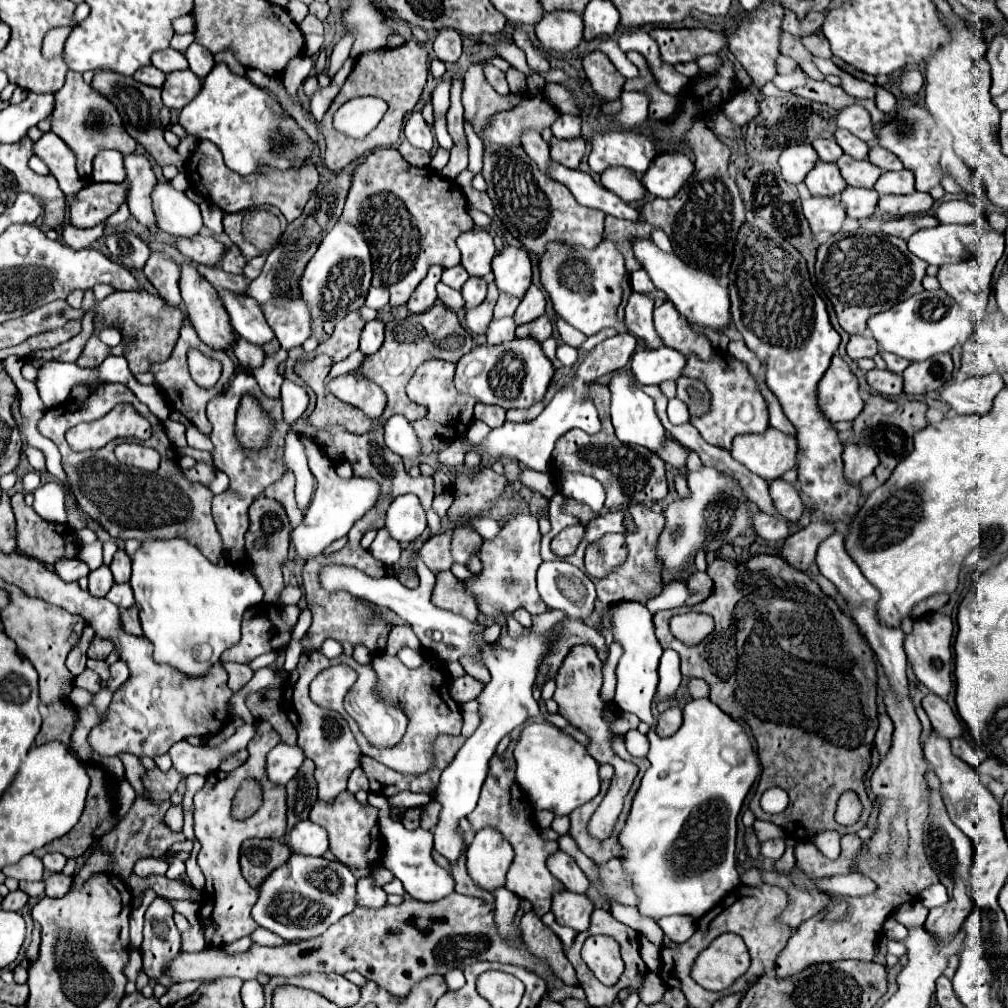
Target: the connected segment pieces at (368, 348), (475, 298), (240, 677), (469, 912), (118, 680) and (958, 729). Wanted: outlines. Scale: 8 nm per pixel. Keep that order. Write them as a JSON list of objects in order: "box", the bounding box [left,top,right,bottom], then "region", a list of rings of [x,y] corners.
[{"box":[361,320,385,354],"region":[[[371,320],[365,324],[363,332],[361,332],[361,352],[363,354],[373,354],[381,348],[383,344],[383,332],[385,332],[385,324],[379,320]]]},{"box":[461,278,487,308],"region":[[[469,278],[465,286],[461,288],[461,294],[465,298],[465,308],[473,308],[481,304],[487,296],[487,280],[485,278]]]},{"box":[223,662,253,692],"region":[[[223,662],[223,668],[229,674],[229,688],[233,692],[237,692],[239,688],[243,688],[247,684],[247,680],[253,676],[253,672],[249,670],[247,664],[235,664],[235,662]]]},{"box":[165,891,565,998],"region":[[[455,891],[447,898],[437,900],[437,902],[419,902],[413,898],[405,898],[397,906],[385,904],[383,908],[377,908],[377,910],[359,906],[349,916],[343,916],[343,920],[333,924],[333,928],[329,928],[319,938],[301,940],[295,944],[287,942],[275,948],[253,944],[247,952],[241,952],[241,954],[227,954],[225,948],[215,948],[215,946],[205,948],[201,952],[179,952],[167,964],[165,974],[171,978],[173,984],[177,984],[177,982],[187,982],[187,980],[217,980],[225,976],[255,980],[259,974],[285,976],[285,978],[301,976],[301,974],[341,974],[343,976],[345,972],[355,970],[363,974],[367,980],[373,980],[379,988],[385,988],[391,996],[405,998],[409,996],[409,990],[413,990],[415,984],[419,984],[427,976],[433,976],[433,974],[447,976],[451,970],[455,968],[463,970],[465,966],[471,966],[475,962],[503,962],[503,964],[515,964],[521,968],[531,968],[531,972],[537,972],[553,990],[565,986],[563,980],[559,980],[555,972],[549,968],[549,964],[545,964],[545,960],[529,952],[529,948],[523,942],[521,932],[513,940],[507,940],[499,934],[495,926],[495,904],[483,902],[473,896],[463,896]]]},{"box":[107,660,129,692],"region":[[[117,660],[115,664],[111,664],[111,680],[107,686],[115,692],[127,680],[127,676],[129,676],[129,668],[125,666],[123,660]]]},{"box":[921,694,963,740],"region":[[[927,694],[921,704],[933,724],[933,730],[939,736],[951,740],[951,738],[957,738],[963,734],[963,724],[959,720],[959,716],[953,712],[953,708],[943,698],[939,698],[937,694]]]}]

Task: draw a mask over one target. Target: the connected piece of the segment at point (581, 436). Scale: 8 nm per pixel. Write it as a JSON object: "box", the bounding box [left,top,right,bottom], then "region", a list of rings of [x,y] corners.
{"box":[551,382,667,510],"region":[[[593,382],[589,386],[589,394],[591,394],[591,398],[603,398],[603,430],[595,436],[581,432],[581,430],[573,430],[573,432],[567,432],[565,436],[561,436],[553,450],[551,468],[555,472],[575,470],[575,472],[583,472],[583,474],[597,478],[607,492],[605,506],[609,510],[625,506],[629,502],[657,502],[657,500],[665,498],[667,496],[665,462],[661,458],[657,458],[653,452],[649,452],[647,448],[625,446],[617,440],[611,420],[609,420],[609,388],[605,384]]]}

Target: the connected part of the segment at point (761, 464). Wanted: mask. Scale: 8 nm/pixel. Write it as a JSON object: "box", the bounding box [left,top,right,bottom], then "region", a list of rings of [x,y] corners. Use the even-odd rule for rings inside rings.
{"box":[731,428,797,480],"region":[[[775,428],[763,434],[741,434],[733,440],[731,456],[765,480],[781,478],[796,467],[797,441]]]}

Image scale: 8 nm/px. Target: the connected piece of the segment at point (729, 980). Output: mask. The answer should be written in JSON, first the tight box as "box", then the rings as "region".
{"box":[691,934,749,992],"region":[[[721,934],[697,956],[691,977],[703,988],[718,992],[733,986],[749,970],[749,952],[737,934]]]}

